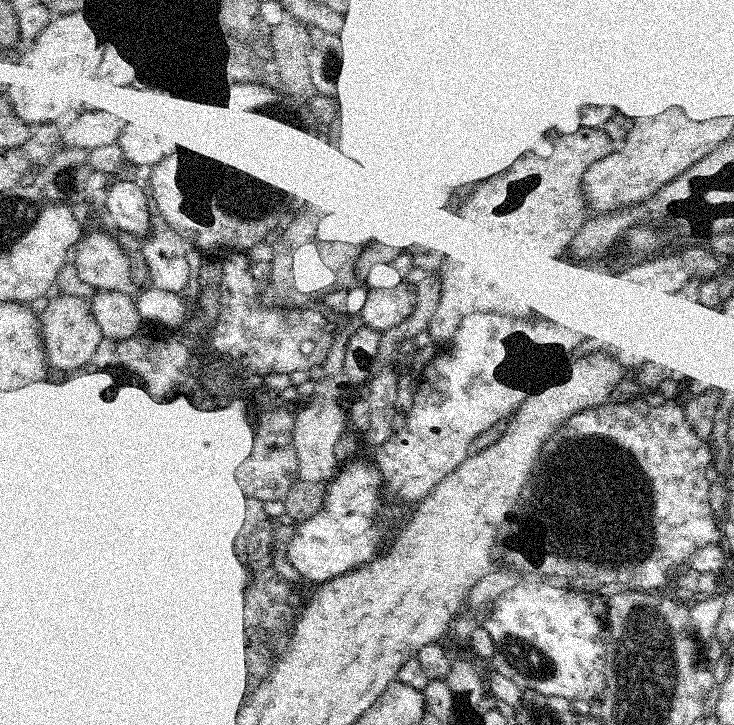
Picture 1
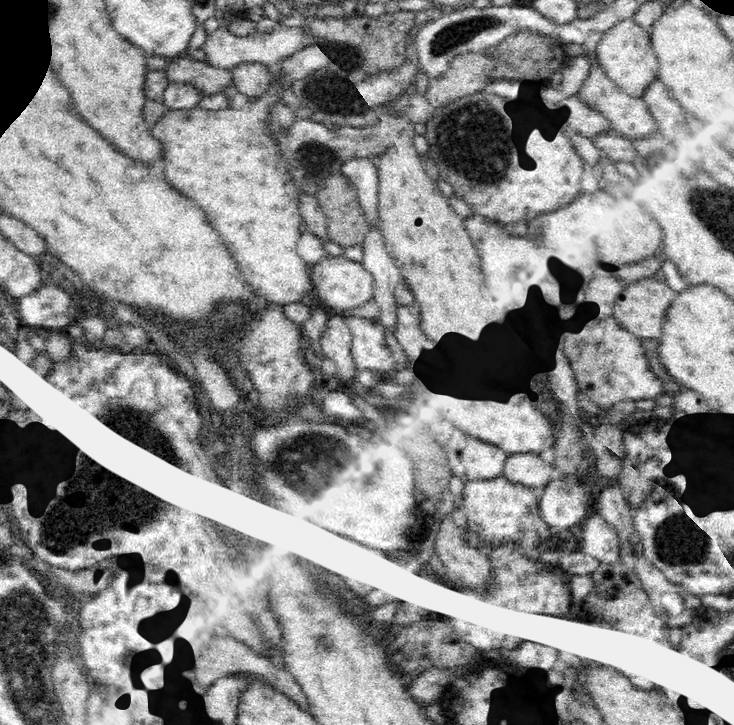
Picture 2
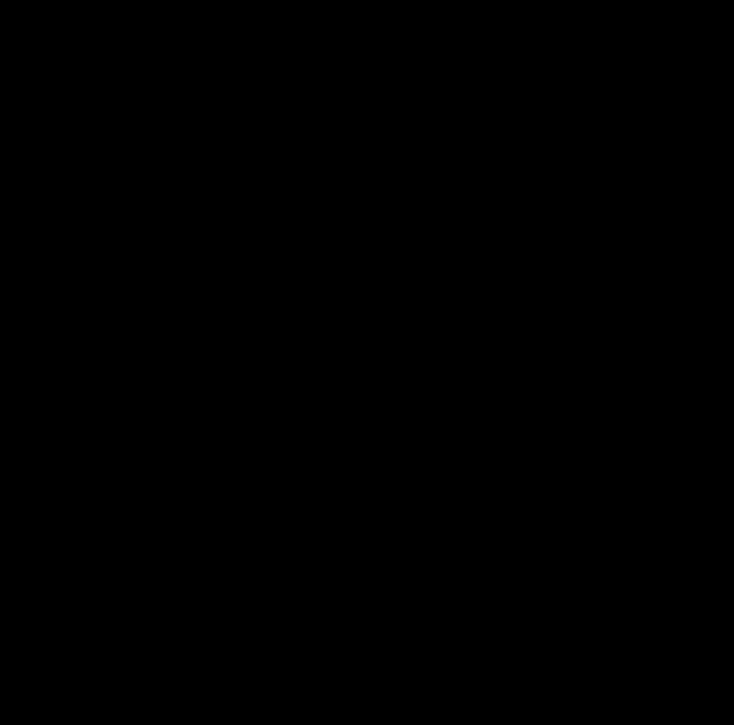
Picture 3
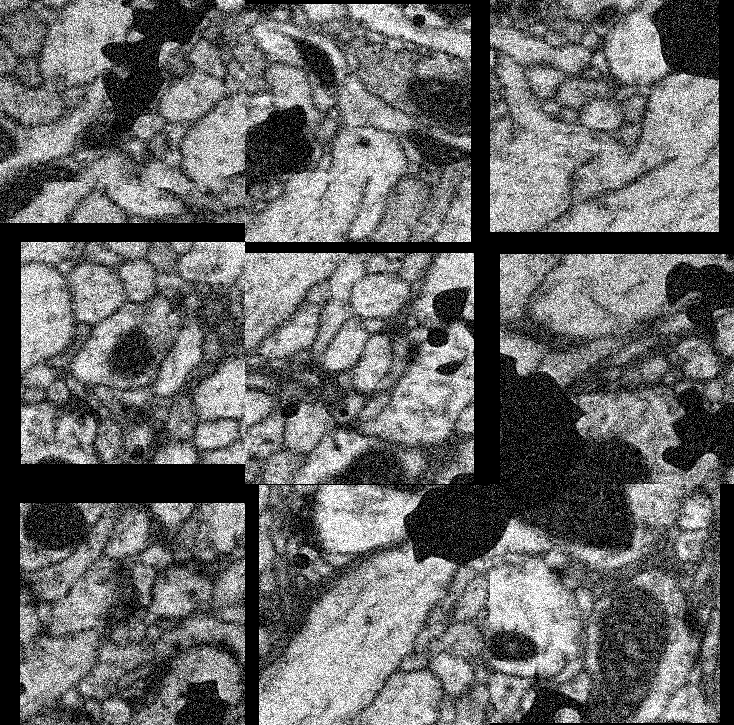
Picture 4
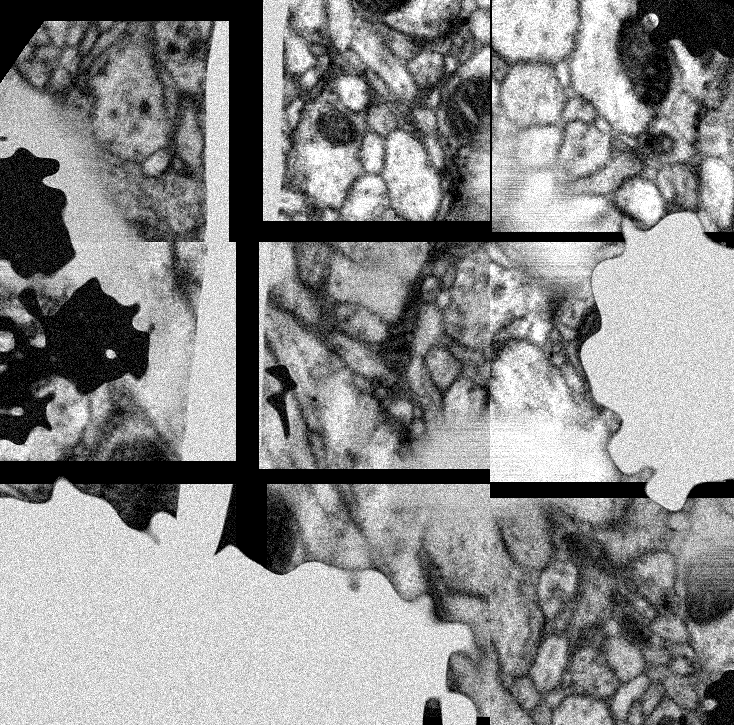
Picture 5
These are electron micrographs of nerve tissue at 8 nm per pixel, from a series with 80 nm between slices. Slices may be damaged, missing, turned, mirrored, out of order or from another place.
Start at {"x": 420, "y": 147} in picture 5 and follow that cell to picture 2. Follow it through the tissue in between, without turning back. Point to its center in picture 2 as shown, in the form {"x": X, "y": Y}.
{"x": 502, "y": 417}

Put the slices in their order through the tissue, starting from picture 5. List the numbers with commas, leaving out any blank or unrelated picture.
5, 1, 4, 2

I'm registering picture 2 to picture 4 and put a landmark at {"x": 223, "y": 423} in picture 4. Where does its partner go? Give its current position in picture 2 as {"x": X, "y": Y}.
{"x": 526, "y": 462}

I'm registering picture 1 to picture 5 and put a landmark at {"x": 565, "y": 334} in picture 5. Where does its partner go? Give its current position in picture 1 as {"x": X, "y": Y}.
{"x": 258, "y": 229}

